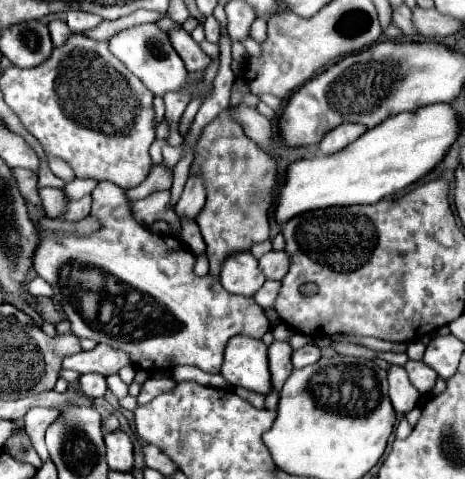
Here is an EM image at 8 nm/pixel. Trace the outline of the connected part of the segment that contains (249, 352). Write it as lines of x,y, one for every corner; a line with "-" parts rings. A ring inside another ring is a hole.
245,334
233,336
225,348
221,376
231,386
241,386
257,394
271,394
271,372
263,340
255,340

